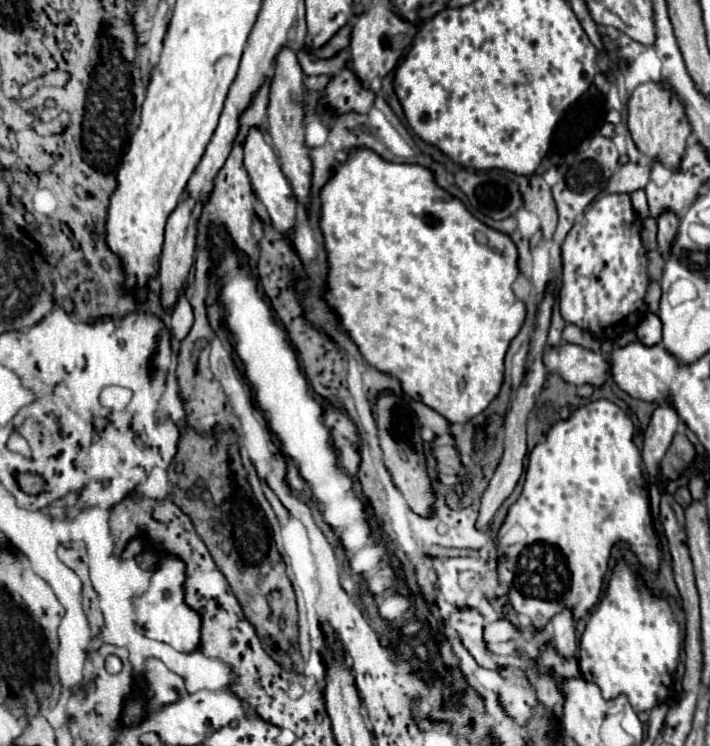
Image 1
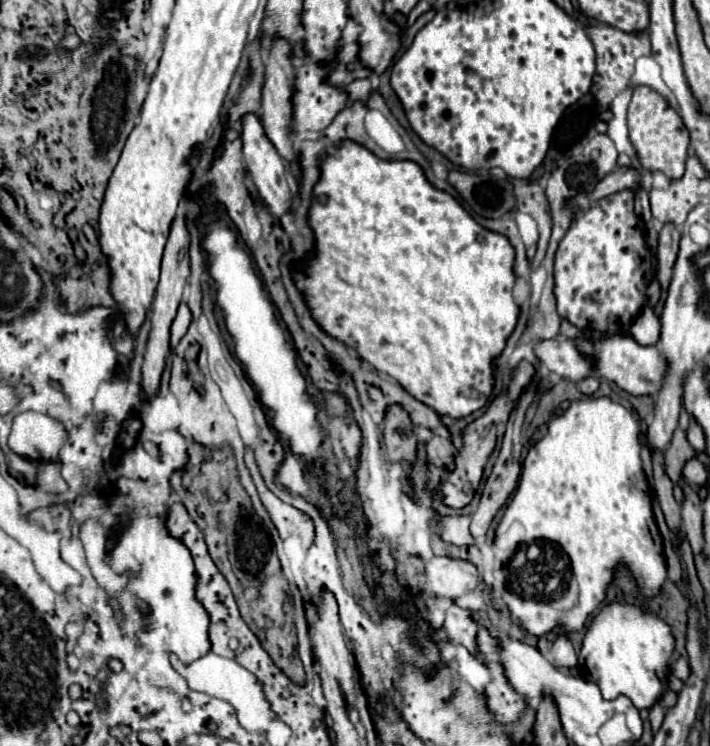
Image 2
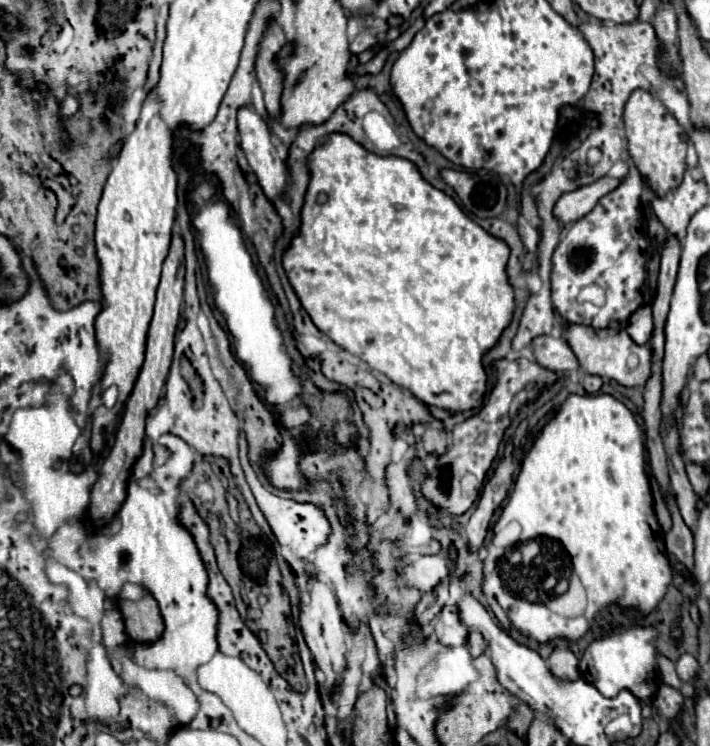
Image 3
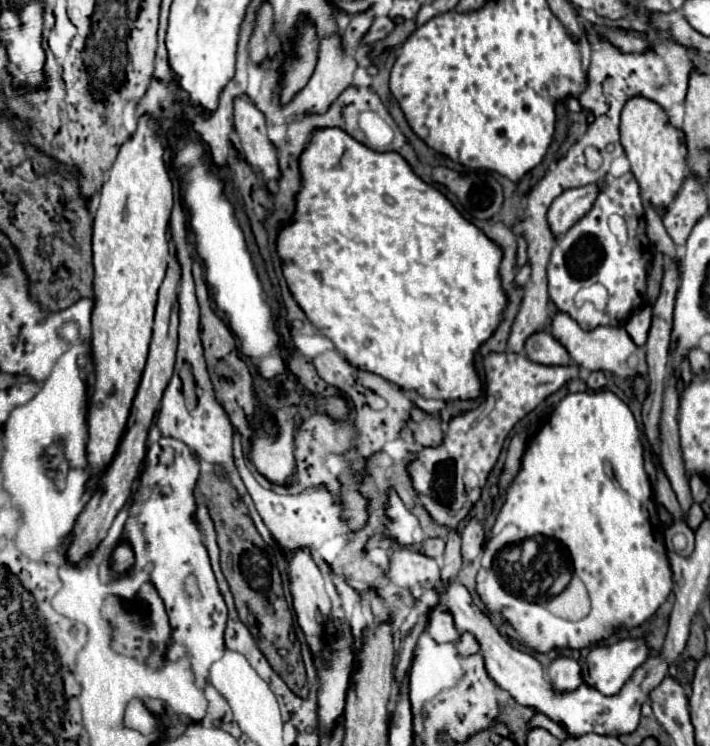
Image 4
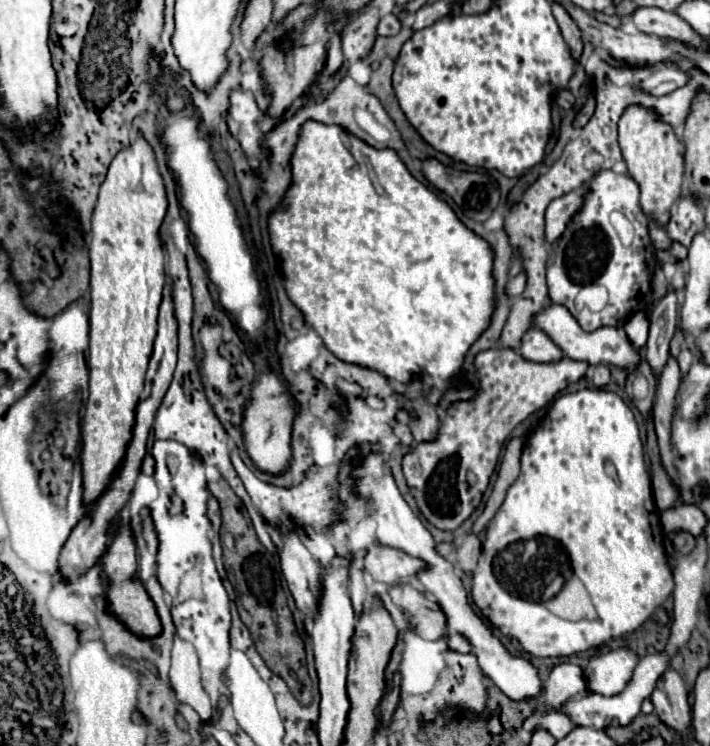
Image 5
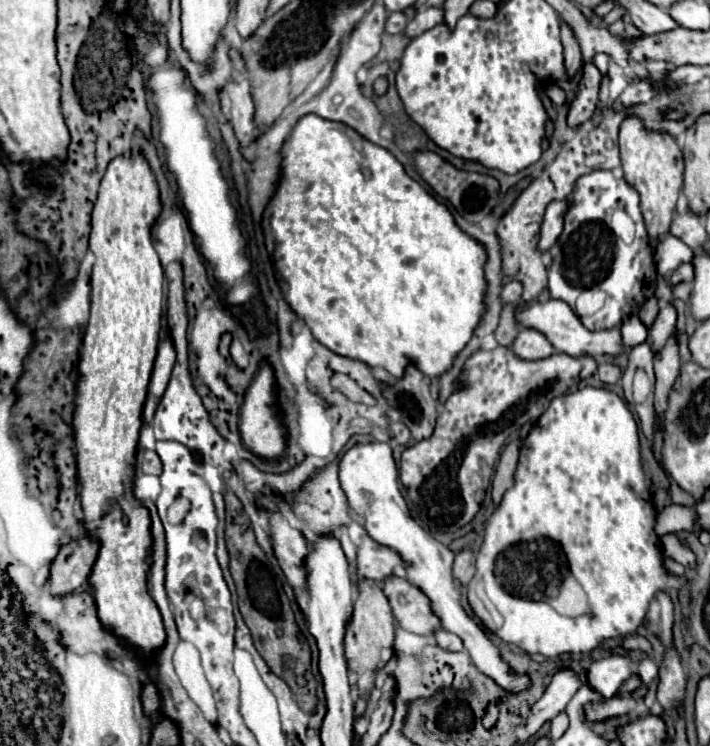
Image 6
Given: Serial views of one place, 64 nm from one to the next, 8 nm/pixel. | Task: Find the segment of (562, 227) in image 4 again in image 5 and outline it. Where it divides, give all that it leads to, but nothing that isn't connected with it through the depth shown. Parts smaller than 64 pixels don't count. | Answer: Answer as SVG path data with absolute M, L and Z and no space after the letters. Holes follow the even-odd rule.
M570 192L550 202L550 206L546 208L546 242L548 244L554 244L562 236L568 220L574 216L574 212L580 210L580 206L582 206L580 192Z

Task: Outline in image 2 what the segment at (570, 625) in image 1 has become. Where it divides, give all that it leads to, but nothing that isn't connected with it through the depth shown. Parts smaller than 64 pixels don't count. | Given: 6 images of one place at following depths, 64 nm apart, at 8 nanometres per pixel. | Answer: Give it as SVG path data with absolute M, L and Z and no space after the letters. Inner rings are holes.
M558 630L558 638L552 646L552 662L558 668L566 668L566 670L572 670L578 666L578 656L576 656L576 652L574 652L564 630Z

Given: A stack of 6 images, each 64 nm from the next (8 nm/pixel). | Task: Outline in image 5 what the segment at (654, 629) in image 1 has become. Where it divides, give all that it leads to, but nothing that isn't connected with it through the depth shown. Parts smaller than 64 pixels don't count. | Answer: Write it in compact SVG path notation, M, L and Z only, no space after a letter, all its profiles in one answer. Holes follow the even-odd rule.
M628 648L594 656L584 670L586 686L590 692L602 696L616 696L626 688L636 664L638 656Z

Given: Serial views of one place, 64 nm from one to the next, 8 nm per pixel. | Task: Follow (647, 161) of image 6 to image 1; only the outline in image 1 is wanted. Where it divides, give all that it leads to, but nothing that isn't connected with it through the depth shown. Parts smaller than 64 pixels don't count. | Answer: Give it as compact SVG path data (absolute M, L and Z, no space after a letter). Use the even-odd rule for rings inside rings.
M646 82L632 92L628 102L628 130L636 148L652 162L674 170L680 168L680 160L686 150L686 140L692 128L688 124L688 118L684 116L684 106L668 88L658 86L654 82Z

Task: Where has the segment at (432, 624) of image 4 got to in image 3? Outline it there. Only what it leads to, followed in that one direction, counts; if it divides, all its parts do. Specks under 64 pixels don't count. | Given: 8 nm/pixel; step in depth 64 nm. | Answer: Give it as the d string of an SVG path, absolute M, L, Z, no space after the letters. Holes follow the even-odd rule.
M446 604L440 610L434 632L440 640L440 644L444 644L444 646L464 646L466 636L468 636L468 630L464 628L464 624L460 624L458 610L452 604Z

